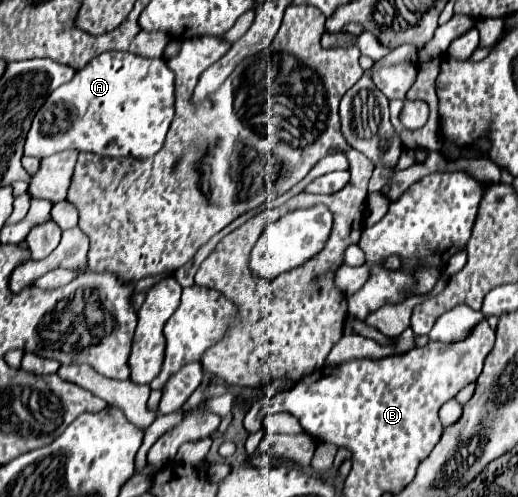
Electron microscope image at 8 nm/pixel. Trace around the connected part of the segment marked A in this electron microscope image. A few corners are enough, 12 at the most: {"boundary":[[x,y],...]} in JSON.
{"boundary":[[106,51],[50,93],[24,155],[146,159],[166,61]]}

